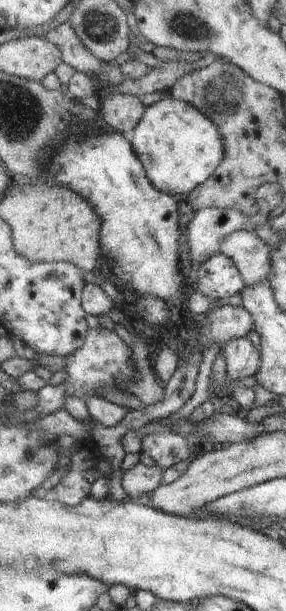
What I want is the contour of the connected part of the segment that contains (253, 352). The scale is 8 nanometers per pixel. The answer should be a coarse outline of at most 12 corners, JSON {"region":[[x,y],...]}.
{"region":[[249,338],[223,352],[229,380],[256,376],[262,356]]}

